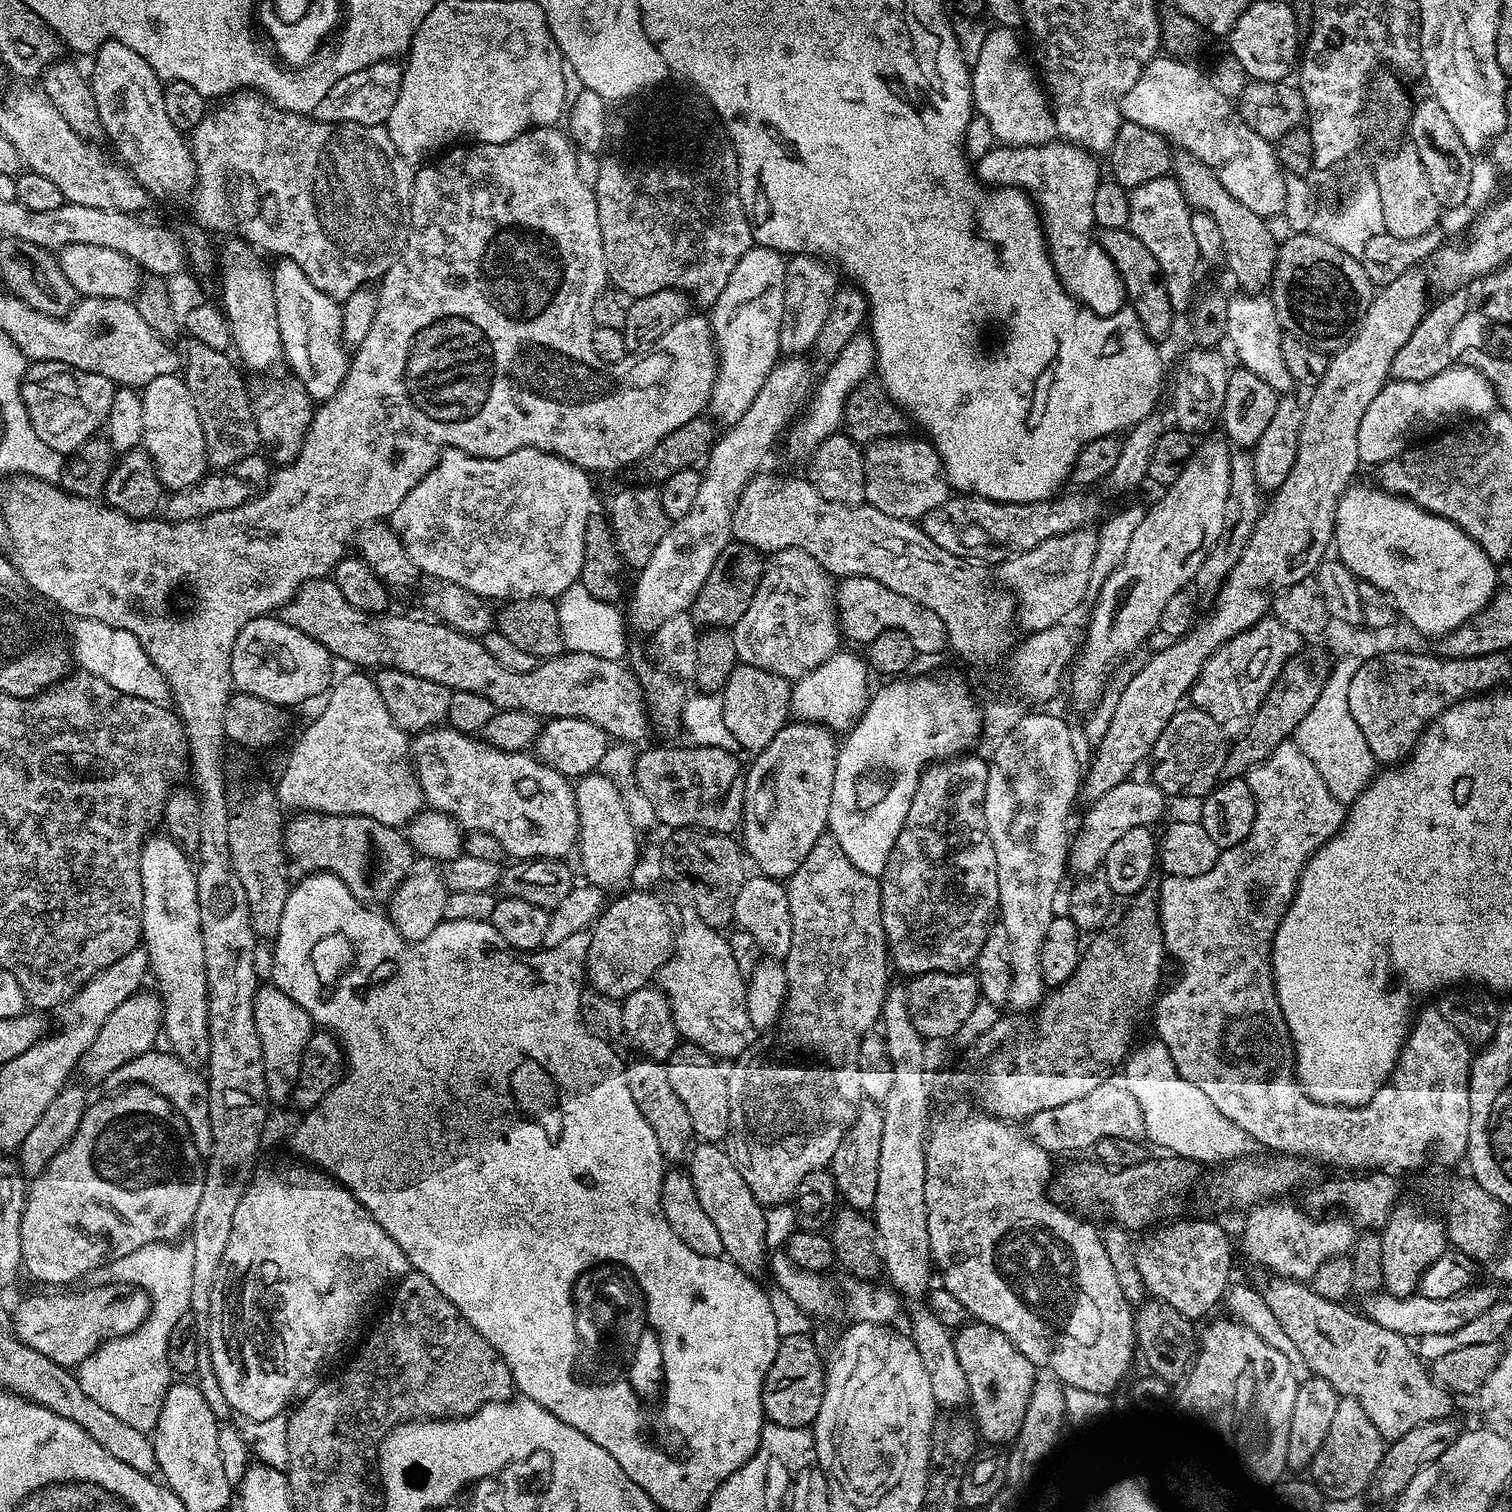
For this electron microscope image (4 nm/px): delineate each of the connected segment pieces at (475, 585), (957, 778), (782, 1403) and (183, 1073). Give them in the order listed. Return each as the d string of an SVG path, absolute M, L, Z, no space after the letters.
M450 448L440 453L440 460L436 467L406 494L402 506L394 510L390 517L390 527L401 543L404 544L404 552L408 559L421 573L424 572L444 584L453 584L464 588L467 592L473 592L475 596L492 602L492 599L507 601L509 598L523 598L526 596L547 596L558 598L572 584L577 583L582 570L582 558L584 557L584 543L586 542L586 526L588 519L593 516L592 508L592 480L593 477L585 472L583 468L574 466L569 460L563 460L552 452L543 452L537 448L523 448L514 454L506 454L501 460L491 460L481 456L470 456L461 452L459 448Z
M961 754L950 760L942 760L934 764L928 765L924 769L924 773L920 776L920 781L916 787L916 793L912 795L912 801L910 802L910 814L906 814L906 822L902 826L902 830L898 834L898 838L894 842L894 850L890 850L888 860L884 863L884 875L879 877L880 882L880 917L882 918L882 926L884 927L884 934L888 937L888 955L891 963L900 972L905 972L905 977L911 978L914 976L920 976L924 972L963 972L971 969L975 965L978 954L982 950L982 946L989 939L988 927L991 926L992 920L997 919L998 909L1000 903L998 902L998 862L994 858L994 846L992 845L992 839L990 834L986 830L986 814L984 813L984 791L986 790L986 778L988 777L988 760L985 757L976 756L977 754Z
M802 1332L785 1333L763 1380L760 1402L765 1419L780 1426L809 1427L816 1420L821 1405L823 1366L823 1359L820 1360L818 1350L808 1335Z
M153 1050L146 1054L138 1054L138 1058L130 1058L124 1066L118 1066L114 1074L110 1074L106 1081L107 1087L112 1090L119 1090L129 1084L141 1084L158 1094L169 1098L176 1098L176 1095L184 1088L184 1108L182 1104L182 1115L188 1124L188 1133L192 1136L194 1146L200 1151L201 1157L208 1157L212 1145L210 1134L210 1110L208 1109L208 1082L203 1075L200 1076L193 1067L181 1063L171 1051Z

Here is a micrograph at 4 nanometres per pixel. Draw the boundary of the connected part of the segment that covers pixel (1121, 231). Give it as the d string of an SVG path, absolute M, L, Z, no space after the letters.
M1127 228L1099 229L1098 239L1102 250L1106 250L1110 262L1114 262L1124 283L1124 295L1127 303L1138 314L1146 334L1151 340L1163 342L1172 332L1174 313L1170 306L1170 294L1166 294L1164 276L1160 272L1154 254L1150 254L1150 250L1146 250L1146 246L1142 246L1142 242L1138 242L1138 238L1134 238L1134 234Z

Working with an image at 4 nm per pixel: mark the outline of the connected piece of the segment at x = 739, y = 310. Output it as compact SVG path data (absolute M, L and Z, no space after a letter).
M753 246L742 254L738 266L734 266L734 274L730 274L730 282L726 282L726 290L718 294L712 305L710 319L717 362L716 381L707 411L717 425L731 426L742 418L758 390L762 390L762 382L766 382L770 370L781 359L780 331L785 290L785 257L769 248Z

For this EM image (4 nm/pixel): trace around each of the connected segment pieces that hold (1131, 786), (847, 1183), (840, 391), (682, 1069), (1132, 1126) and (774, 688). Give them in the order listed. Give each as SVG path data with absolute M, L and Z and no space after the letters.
M1129 778L1124 780L1114 790L1106 790L1102 798L1091 801L1087 805L1088 813L1080 822L1080 829L1075 829L1068 849L1068 868L1076 871L1077 877L1091 876L1101 871L1106 854L1110 854L1110 846L1135 828L1147 828L1155 825L1155 820L1164 812L1166 797L1158 785L1147 779L1136 780Z
M861 1103L858 1114L846 1130L842 1142L838 1142L838 1150L834 1150L834 1158L830 1171L839 1199L849 1208L867 1213L874 1206L874 1194L878 1194L878 1158L882 1158L882 1118L884 1109L879 1103Z
M857 334L846 342L844 349L838 354L834 363L823 369L824 377L820 385L815 385L816 397L808 404L804 417L797 424L794 432L788 438L788 452L792 456L807 458L811 456L819 444L826 438L837 435L844 423L844 407L846 398L854 386L858 386L863 380L873 375L876 366L876 347L872 344L872 337L868 334Z
M677 1043L666 1061L670 1074L670 1086L674 1086L674 1094L686 1106L686 1114L690 1114L690 1126L695 1139L700 1142L720 1142L728 1135L730 1126L730 1094L728 1093L728 1074L717 1057L711 1056L697 1044Z
M1109 1082L1098 1086L1091 1094L1086 1094L1066 1106L1054 1106L1054 1110L1042 1110L1029 1116L1026 1131L1035 1139L1038 1146L1055 1150L1055 1148L1088 1148L1091 1149L1102 1138L1130 1138L1143 1141L1144 1115L1138 1098L1120 1082Z
M737 663L722 695L722 718L726 718L726 726L730 734L734 734L737 745L741 749L745 748L749 754L755 754L770 746L770 742L774 742L774 734L778 734L778 730L782 730L789 723L792 684L785 676L762 670L758 666Z

